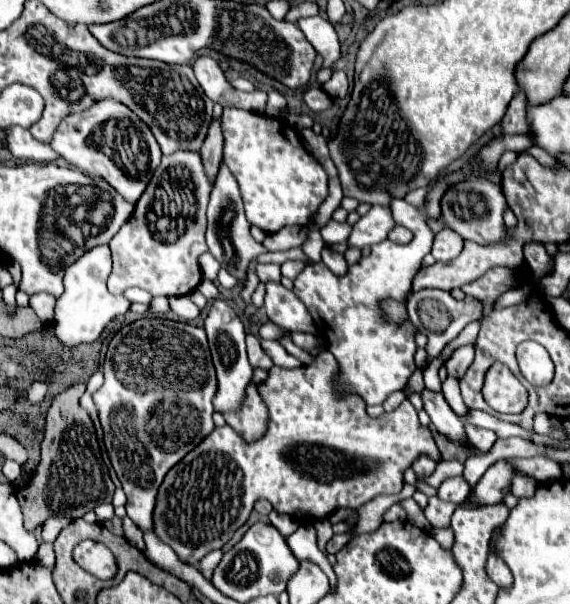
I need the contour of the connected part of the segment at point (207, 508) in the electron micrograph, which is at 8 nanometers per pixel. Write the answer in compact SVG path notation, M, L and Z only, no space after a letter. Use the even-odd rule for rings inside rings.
M329 351L319 353L319 355L315 357L315 363L309 365L309 367L301 367L301 369L299 369L299 367L297 367L297 369L273 367L273 371L269 371L269 377L257 387L257 389L259 389L259 395L261 395L261 399L263 399L263 403L267 405L267 413L269 413L267 431L265 431L263 437L259 437L259 439L255 439L255 441L245 441L231 425L215 427L215 429L203 439L203 443L197 445L197 449L189 451L189 455L185 455L185 459L181 459L175 467L171 467L171 471L165 475L165 481L161 483L159 495L157 495L157 509L155 509L157 533L161 535L163 541L167 541L167 543L177 551L177 555L179 555L183 561L195 563L195 561L199 561L207 551L211 551L211 549L201 549L201 547L199 547L199 545L201 545L199 535L207 535L207 533L205 533L207 529L221 529L221 523L227 523L227 541L229 541L229 539L233 537L233 533L235 533L241 525L245 525L245 521L249 519L249 515L251 515L251 511L253 511L255 501L259 501L259 499L267 499L267 501L275 507L275 511L283 513L283 515L289 515L289 517L295 517L295 521L299 521L299 523L305 523L305 521L311 521L311 519L313 519L313 521L319 521L319 519L329 517L335 509L359 509L361 505L365 505L367 501L371 501L371 499L377 497L377 495L397 495L397 493L401 493L405 469L407 469L407 467L417 459L417 455L421 455L421 453L433 455L433 459L439 459L439 461L441 461L441 455L439 455L439 449L437 449L437 445L435 445L433 433L429 431L429 427L423 427L423 425L419 423L417 411L415 411L415 407L409 403L409 399L405 399L395 411L383 413L381 417L373 419L373 417L367 415L367 411L365 411L367 405L365 405L365 401L363 401L359 395L349 395L349 393L337 395L337 383L335 383L337 375L339 375L339 371L337 371L337 359L333 359L333 355L331 355ZM177 529L195 529L193 541L189 541L189 539L179 539L179 535L183 535L183 533L177 531Z

